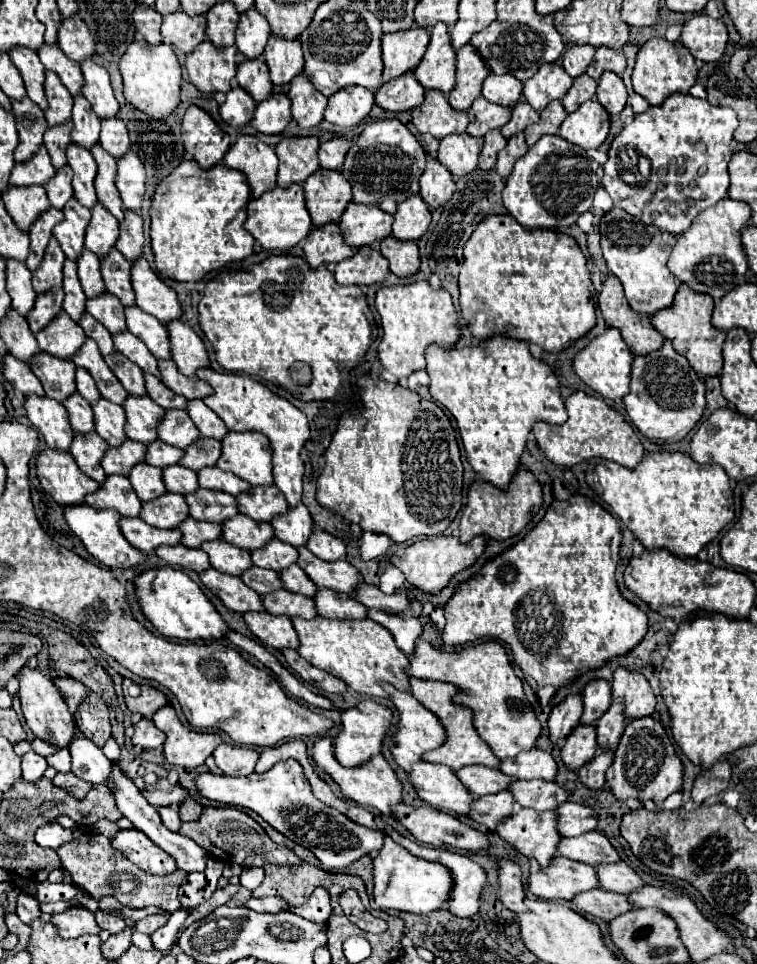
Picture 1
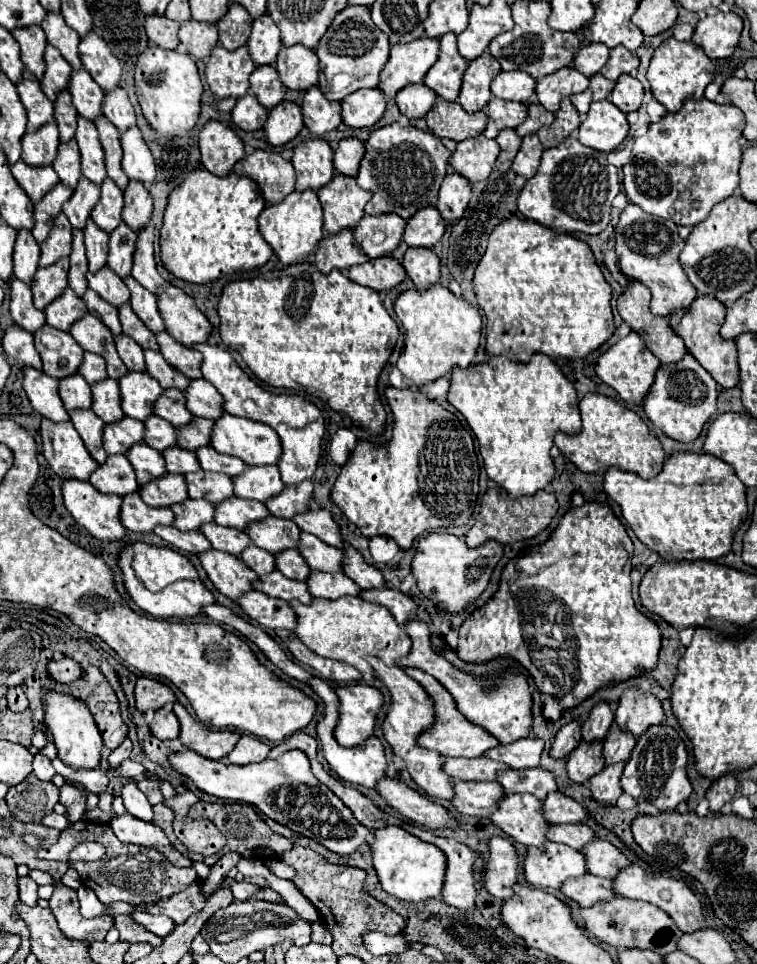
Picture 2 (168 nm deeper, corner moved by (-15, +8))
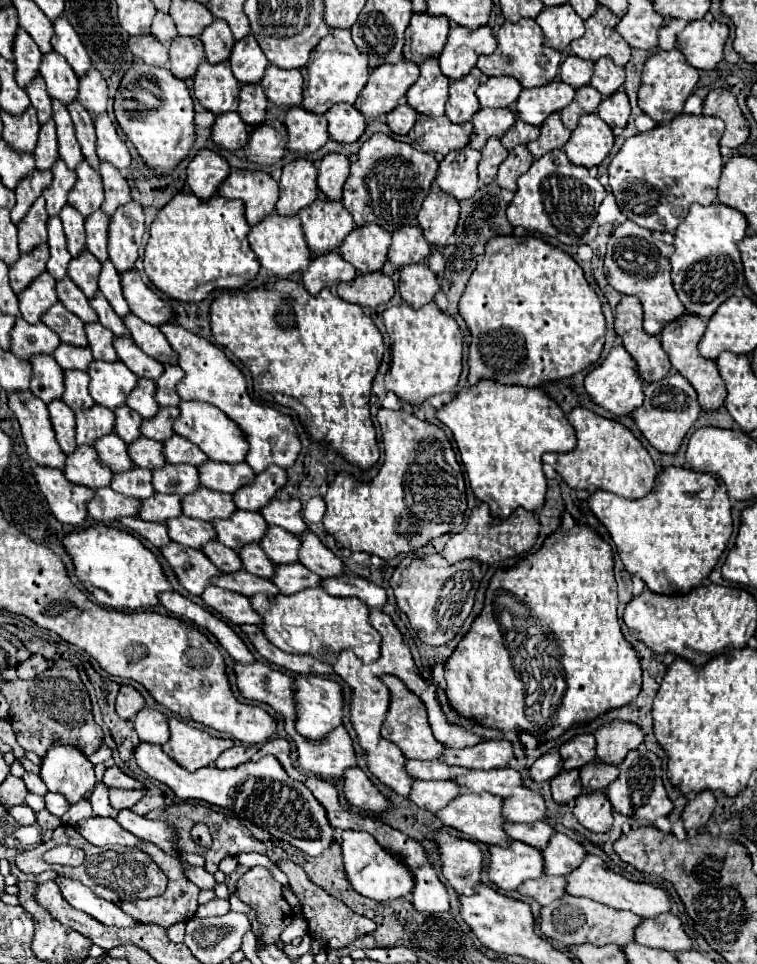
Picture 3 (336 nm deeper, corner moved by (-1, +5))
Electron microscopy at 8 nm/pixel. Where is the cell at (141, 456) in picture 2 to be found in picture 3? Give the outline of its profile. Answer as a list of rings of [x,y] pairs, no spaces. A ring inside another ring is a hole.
[[[114,432],[110,436],[102,436],[98,442],[94,442],[94,450],[98,452],[100,460],[112,470],[112,472],[122,472],[132,466],[132,460],[126,452],[126,442],[120,440]]]

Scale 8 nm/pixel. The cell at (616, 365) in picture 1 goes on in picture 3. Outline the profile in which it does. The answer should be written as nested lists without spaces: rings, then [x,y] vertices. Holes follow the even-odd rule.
[[[614,346],[612,352],[606,356],[606,360],[600,366],[596,366],[584,380],[584,386],[586,386],[586,392],[590,394],[590,398],[614,416],[626,416],[626,414],[634,412],[644,402],[642,384],[644,382],[640,378],[636,362],[622,346]]]

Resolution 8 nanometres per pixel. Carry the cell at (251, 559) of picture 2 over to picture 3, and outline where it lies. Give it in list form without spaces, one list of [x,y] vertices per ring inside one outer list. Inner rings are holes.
[[[210,542],[210,544],[204,544],[200,548],[204,552],[204,556],[220,570],[220,572],[236,572],[242,568],[242,562],[238,558],[238,554],[230,548],[226,548],[224,544],[220,542]]]

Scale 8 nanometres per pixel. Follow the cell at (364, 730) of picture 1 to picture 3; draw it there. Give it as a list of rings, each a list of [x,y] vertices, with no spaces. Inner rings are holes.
[[[296,676],[294,678],[294,704],[298,708],[296,730],[308,740],[322,740],[330,730],[342,724],[342,690],[338,682],[324,676]]]

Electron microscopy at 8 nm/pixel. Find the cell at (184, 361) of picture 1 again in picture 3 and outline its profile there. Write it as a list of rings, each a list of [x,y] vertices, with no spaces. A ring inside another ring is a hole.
[[[132,268],[130,272],[122,272],[122,294],[138,318],[152,326],[160,326],[172,320],[172,308],[166,300],[158,298],[140,278],[138,270]]]

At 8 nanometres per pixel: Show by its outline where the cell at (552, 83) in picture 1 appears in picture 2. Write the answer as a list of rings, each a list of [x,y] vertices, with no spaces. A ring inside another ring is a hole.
[[[564,67],[558,73],[550,73],[542,77],[536,83],[536,95],[538,95],[538,101],[548,111],[554,113],[560,107],[562,97],[580,93],[586,87],[588,87],[588,79],[582,73],[578,73],[574,67]]]

